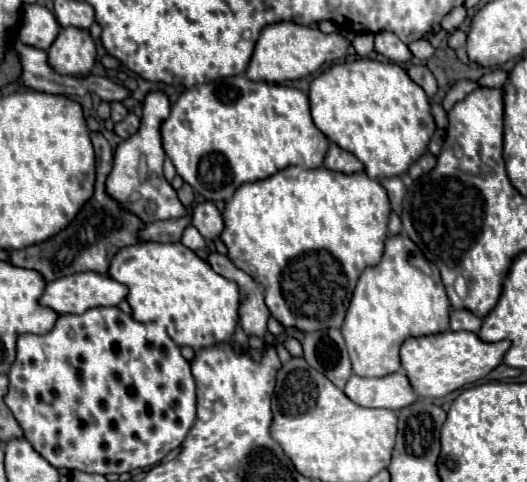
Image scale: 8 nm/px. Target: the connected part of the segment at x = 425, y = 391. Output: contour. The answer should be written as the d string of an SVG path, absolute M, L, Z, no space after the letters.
M444 331L424 337L408 337L400 347L402 369L410 379L410 385L418 397L444 397L464 385L470 385L486 377L494 367L502 363L508 351L508 341L484 343L470 331Z

